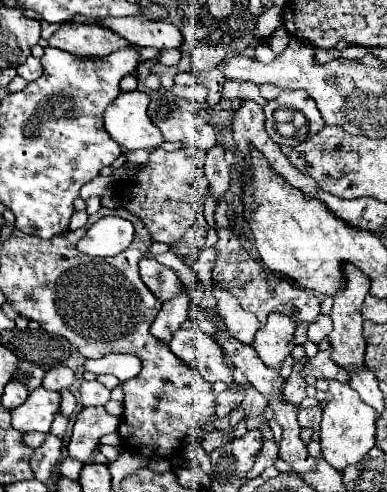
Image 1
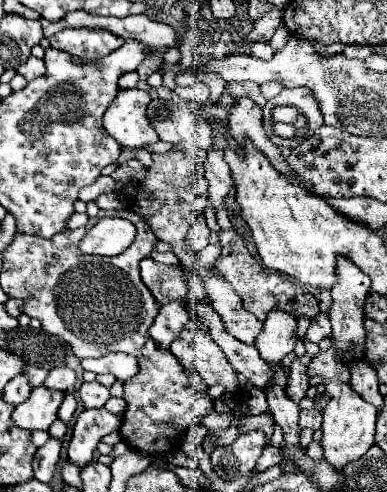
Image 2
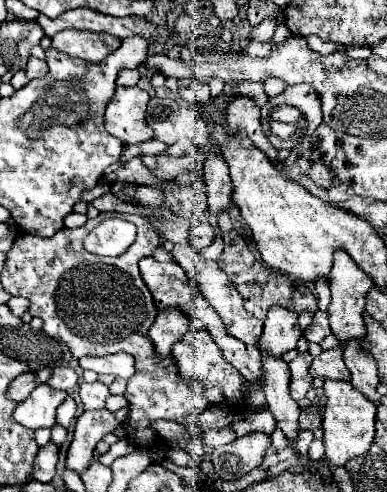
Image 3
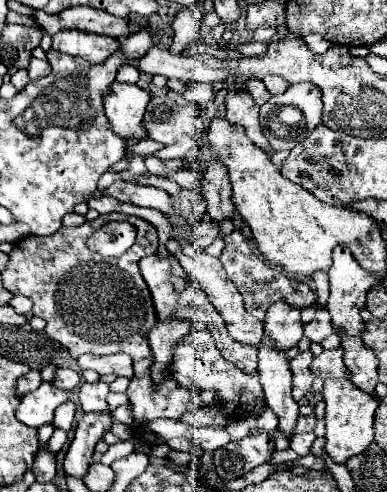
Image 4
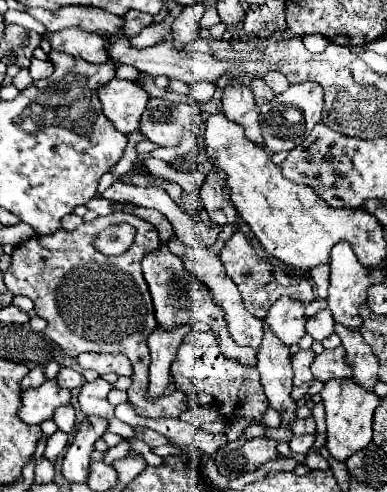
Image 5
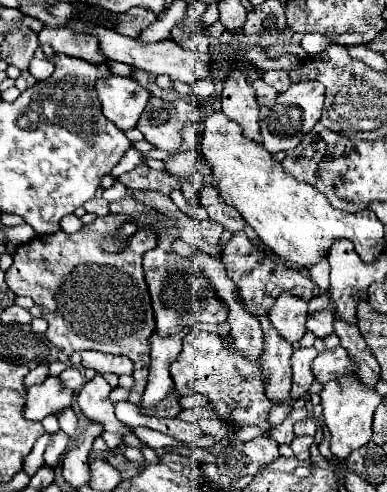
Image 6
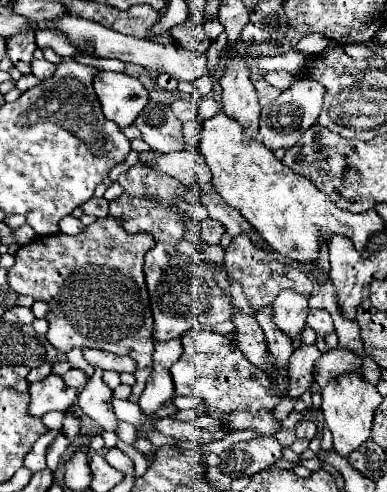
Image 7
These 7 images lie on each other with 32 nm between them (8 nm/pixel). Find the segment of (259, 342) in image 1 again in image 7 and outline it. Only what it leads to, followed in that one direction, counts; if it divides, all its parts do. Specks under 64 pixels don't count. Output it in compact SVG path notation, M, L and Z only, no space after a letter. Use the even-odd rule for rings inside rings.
M284 290L274 300L274 320L276 326L286 332L290 338L296 338L306 324L308 316L308 296L300 296L298 292Z

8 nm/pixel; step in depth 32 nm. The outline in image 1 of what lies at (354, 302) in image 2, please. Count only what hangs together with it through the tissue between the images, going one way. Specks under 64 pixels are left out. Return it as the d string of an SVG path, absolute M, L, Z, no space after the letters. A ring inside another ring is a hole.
M344 264L344 288L340 288L340 292L336 292L334 296L334 306L332 306L332 322L334 322L334 330L332 334L328 334L330 344L332 344L332 360L336 360L336 364L344 366L346 370L356 370L360 366L364 366L364 350L366 350L366 340L362 336L362 302L366 298L370 290L370 280L364 272L360 272L356 266L352 264Z

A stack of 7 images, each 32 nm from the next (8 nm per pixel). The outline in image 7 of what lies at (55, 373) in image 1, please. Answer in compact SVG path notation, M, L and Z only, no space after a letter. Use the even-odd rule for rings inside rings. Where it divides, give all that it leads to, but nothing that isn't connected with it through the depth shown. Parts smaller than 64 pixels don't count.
M72 368L72 370L68 370L64 376L64 382L68 384L68 386L74 386L74 388L78 388L78 390L82 390L86 384L88 384L88 376L82 372L82 370L78 370L78 368Z

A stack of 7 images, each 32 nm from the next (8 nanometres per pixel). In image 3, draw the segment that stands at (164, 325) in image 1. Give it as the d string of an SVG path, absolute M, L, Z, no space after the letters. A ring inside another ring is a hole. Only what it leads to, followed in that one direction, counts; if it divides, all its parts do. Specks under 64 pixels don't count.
M168 310L166 314L158 314L156 322L148 330L148 336L152 340L152 346L156 346L158 356L164 360L164 356L170 356L172 344L184 336L184 332L190 330L190 320L178 312L178 310Z

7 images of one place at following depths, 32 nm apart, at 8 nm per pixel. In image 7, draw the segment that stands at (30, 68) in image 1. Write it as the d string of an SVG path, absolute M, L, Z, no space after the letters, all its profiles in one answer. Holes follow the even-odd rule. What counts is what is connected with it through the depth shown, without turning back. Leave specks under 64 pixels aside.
M44 58L42 60L32 60L32 74L36 78L48 80L48 78L54 76L54 72L56 72L56 64L52 64L52 62L44 60Z

